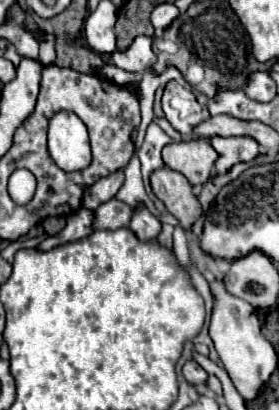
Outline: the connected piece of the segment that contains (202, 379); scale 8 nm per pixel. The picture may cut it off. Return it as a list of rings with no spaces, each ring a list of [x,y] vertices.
[[[189,361],[189,363],[185,363],[185,367],[183,367],[183,377],[187,379],[187,383],[191,383],[191,385],[205,385],[207,383],[207,373],[195,363],[195,361]]]

